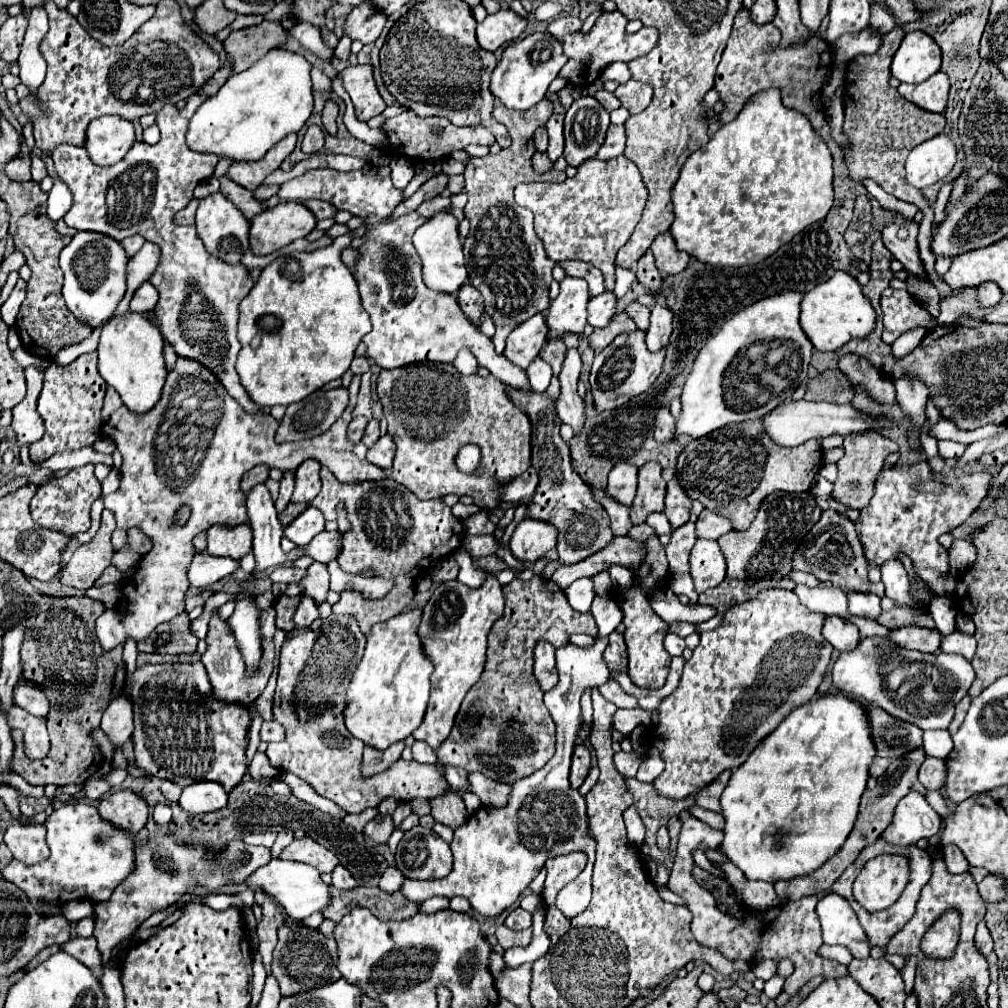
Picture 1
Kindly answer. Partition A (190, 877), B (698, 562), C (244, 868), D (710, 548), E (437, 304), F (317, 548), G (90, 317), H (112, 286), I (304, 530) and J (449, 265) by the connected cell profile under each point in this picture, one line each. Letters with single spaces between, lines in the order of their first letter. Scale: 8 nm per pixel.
A C
B D
E
F
G H
I
J

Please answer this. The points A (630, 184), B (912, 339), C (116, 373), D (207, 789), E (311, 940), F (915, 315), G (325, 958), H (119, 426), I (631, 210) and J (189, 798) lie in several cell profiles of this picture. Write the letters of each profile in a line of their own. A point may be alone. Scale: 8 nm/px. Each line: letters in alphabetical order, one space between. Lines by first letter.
A I
B
C
D J
E G
F
H

